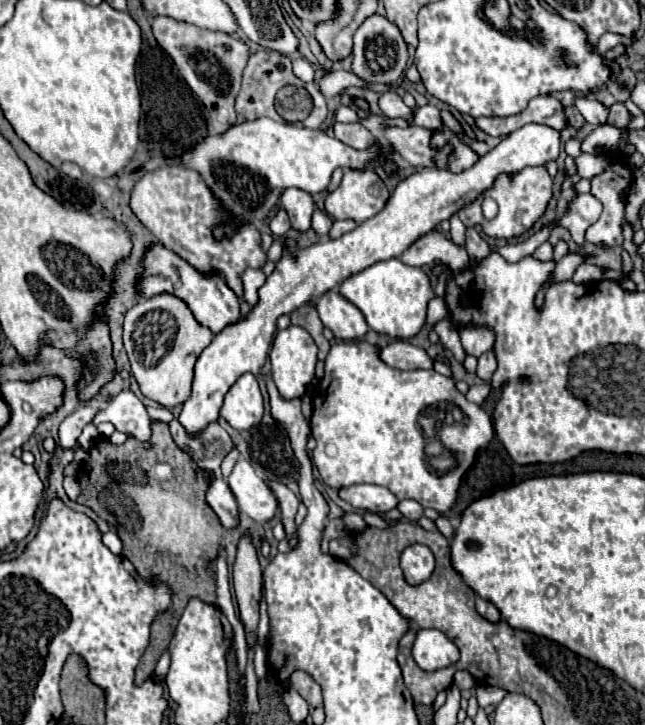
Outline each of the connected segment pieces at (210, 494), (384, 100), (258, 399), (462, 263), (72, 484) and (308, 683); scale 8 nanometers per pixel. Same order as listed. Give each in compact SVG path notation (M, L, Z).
M217 476L211 484L209 484L209 490L205 494L205 500L207 504L213 508L213 512L219 516L221 524L229 530L237 528L239 524L239 508L237 508L237 500L229 488L229 484Z
M385 92L379 98L379 108L383 110L385 116L391 118L411 118L411 108L405 106L405 102L401 100L401 96L397 92Z
M243 374L225 394L221 416L235 430L249 430L263 418L263 396L253 374Z
M437 230L421 236L399 256L399 260L407 266L427 266L445 262L453 272L469 268L469 256L465 248L459 248Z
M65 476L63 488L71 501L76 501L80 494L80 485L76 477Z
M293 672L293 676L291 676L291 688L295 688L307 700L307 704L311 708L323 706L321 686L311 676L307 676L305 672Z

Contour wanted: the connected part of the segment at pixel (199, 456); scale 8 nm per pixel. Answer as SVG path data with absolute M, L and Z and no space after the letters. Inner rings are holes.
M171 420L169 426L171 426L171 436L173 436L175 444L181 450L185 450L195 460L195 464L203 470L217 472L223 458L233 448L229 434L217 422L209 424L201 434L193 436L193 438L185 432L185 428L177 420Z

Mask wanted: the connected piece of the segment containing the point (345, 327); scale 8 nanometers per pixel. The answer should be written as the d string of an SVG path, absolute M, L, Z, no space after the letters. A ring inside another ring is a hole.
M339 290L325 292L317 302L317 312L321 322L339 340L359 340L369 330L363 312L341 296Z

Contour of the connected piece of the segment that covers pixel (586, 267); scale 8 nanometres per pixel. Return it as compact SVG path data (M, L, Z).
M581 264L575 274L573 274L573 282L575 284L589 284L589 282L597 282L603 278L603 268L601 266L593 266L593 264Z

